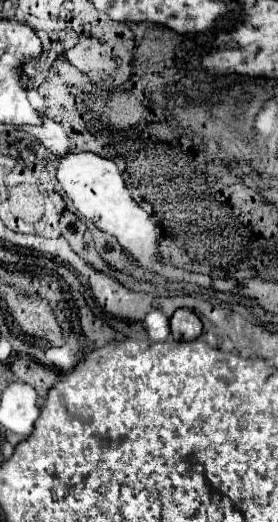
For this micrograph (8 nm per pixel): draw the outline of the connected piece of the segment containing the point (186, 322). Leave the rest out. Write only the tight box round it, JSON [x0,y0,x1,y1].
[171,308,201,340]

